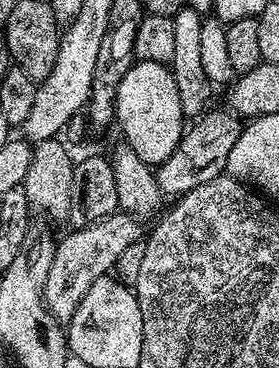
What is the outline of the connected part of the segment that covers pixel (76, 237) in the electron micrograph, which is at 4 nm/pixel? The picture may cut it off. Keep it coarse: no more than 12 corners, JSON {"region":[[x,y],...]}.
{"region":[[109,215],[56,240],[45,307],[68,325],[95,281],[142,238]]}

